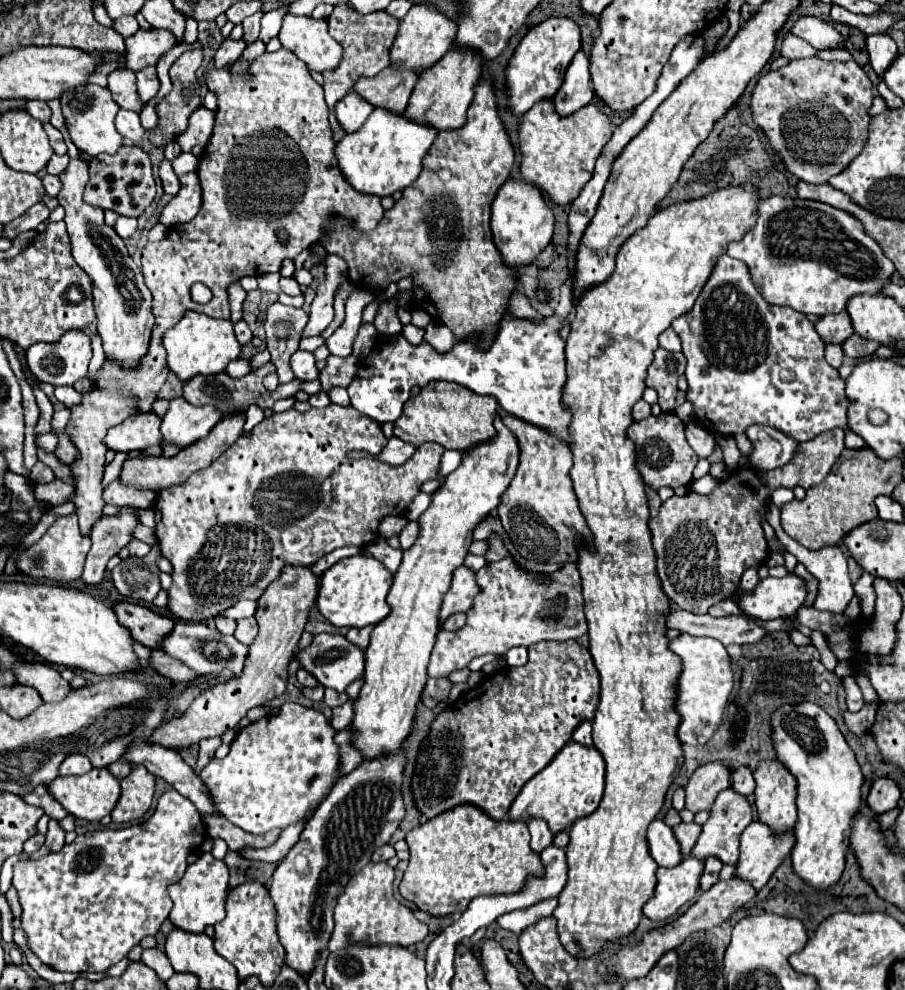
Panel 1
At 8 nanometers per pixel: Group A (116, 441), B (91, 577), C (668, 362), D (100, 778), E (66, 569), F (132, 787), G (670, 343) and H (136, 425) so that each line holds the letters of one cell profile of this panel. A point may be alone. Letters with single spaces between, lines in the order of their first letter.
A H
B
C
D
E
F
G

